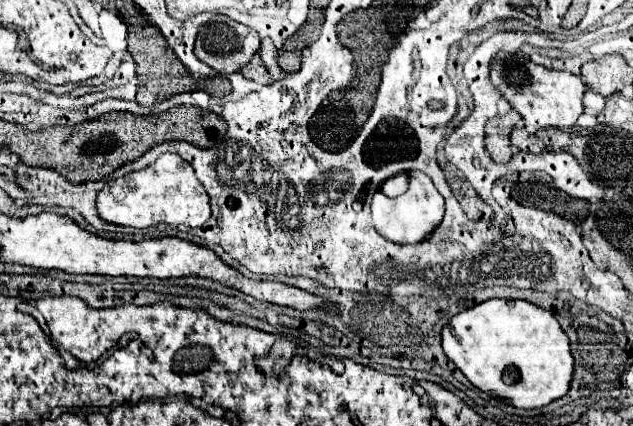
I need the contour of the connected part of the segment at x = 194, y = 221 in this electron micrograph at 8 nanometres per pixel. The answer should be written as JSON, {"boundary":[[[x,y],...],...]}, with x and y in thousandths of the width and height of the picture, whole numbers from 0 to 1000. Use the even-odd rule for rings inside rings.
{"boundary":[[[261,359],[242,387],[235,387],[232,397],[210,401],[197,415],[172,425],[153,458],[153,500],[169,523],[194,528],[194,533],[216,533],[216,538],[239,533],[239,528],[251,523],[267,528],[283,528],[286,523],[286,528],[295,528],[295,533],[318,533],[333,509],[333,486],[330,486],[330,462],[327,462],[321,434],[314,430],[314,420],[305,406],[305,392],[299,383],[289,383],[289,373],[283,364]]]}

